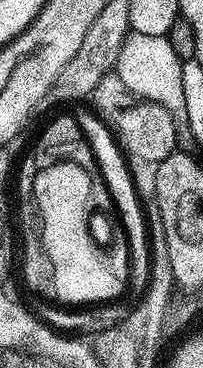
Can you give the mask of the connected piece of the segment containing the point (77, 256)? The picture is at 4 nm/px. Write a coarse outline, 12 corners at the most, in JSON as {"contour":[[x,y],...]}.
{"contour":[[78,164],[35,171],[56,287],[73,298],[116,298],[122,287],[97,256]]}

